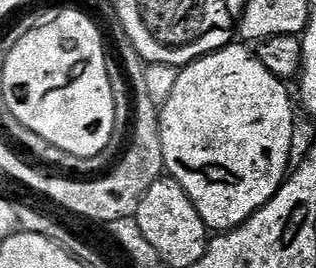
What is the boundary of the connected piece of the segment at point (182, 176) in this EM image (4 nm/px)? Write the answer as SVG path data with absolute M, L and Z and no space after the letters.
M227 45L221 50L216 50L214 54L208 54L195 60L189 66L180 67L175 80L175 89L171 91L171 96L167 96L167 104L159 107L163 160L168 177L175 179L187 192L187 196L191 196L191 204L195 204L195 208L199 208L199 216L203 216L205 225L213 232L233 230L236 226L244 224L256 210L263 208L263 204L267 204L271 200L271 196L275 196L275 192L279 192L279 188L291 170L289 157L293 154L293 102L289 99L290 87L275 76L271 76L271 72L267 72L267 68L263 68L256 53L248 45L237 45Z

